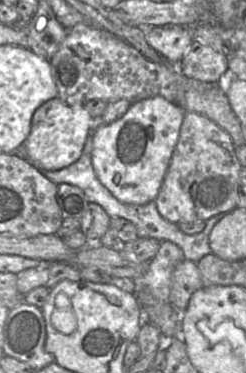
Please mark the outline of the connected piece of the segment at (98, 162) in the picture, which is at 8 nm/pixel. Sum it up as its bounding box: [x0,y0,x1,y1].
[92,96,185,205]

